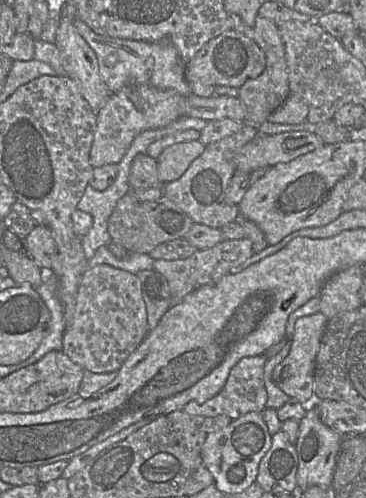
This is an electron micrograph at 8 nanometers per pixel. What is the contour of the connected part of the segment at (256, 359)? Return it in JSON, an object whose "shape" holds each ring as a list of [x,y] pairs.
{"shape":[[[264,354],[242,358],[230,371],[223,389],[213,398],[205,401],[189,401],[183,410],[190,415],[213,417],[227,415],[232,420],[249,412],[262,412],[266,408],[267,392],[264,385]]]}

